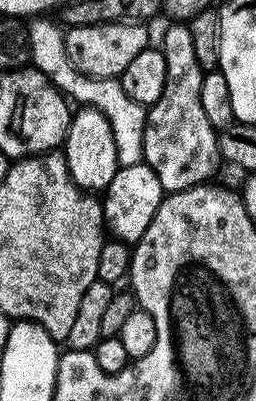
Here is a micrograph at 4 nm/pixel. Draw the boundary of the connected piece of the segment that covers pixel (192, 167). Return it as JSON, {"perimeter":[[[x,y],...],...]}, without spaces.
{"perimeter":[[[173,23],[170,26],[159,42],[159,48],[167,59],[167,83],[163,83],[163,95],[159,95],[157,102],[148,106],[143,135],[144,164],[150,165],[155,171],[166,194],[182,193],[184,189],[194,189],[196,185],[206,184],[212,178],[209,176],[217,169],[217,161],[222,160],[218,130],[213,129],[211,123],[207,123],[207,115],[203,112],[203,103],[199,99],[205,73],[195,59],[191,31],[185,23]]]}

